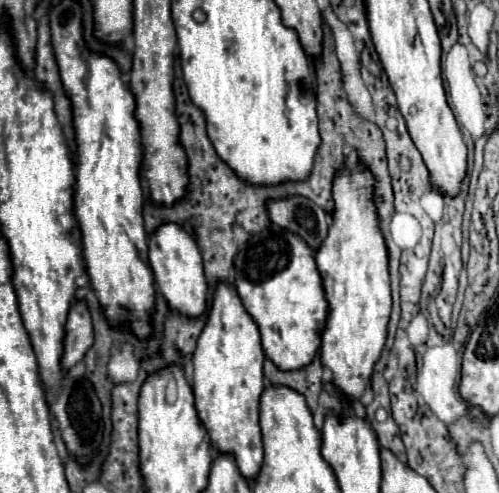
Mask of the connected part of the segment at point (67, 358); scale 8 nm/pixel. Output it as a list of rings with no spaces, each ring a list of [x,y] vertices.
[[[77,301],[67,317],[65,325],[65,351],[61,365],[65,371],[69,371],[77,361],[83,359],[87,349],[93,345],[93,325],[91,325],[91,313],[85,305],[85,301]]]

